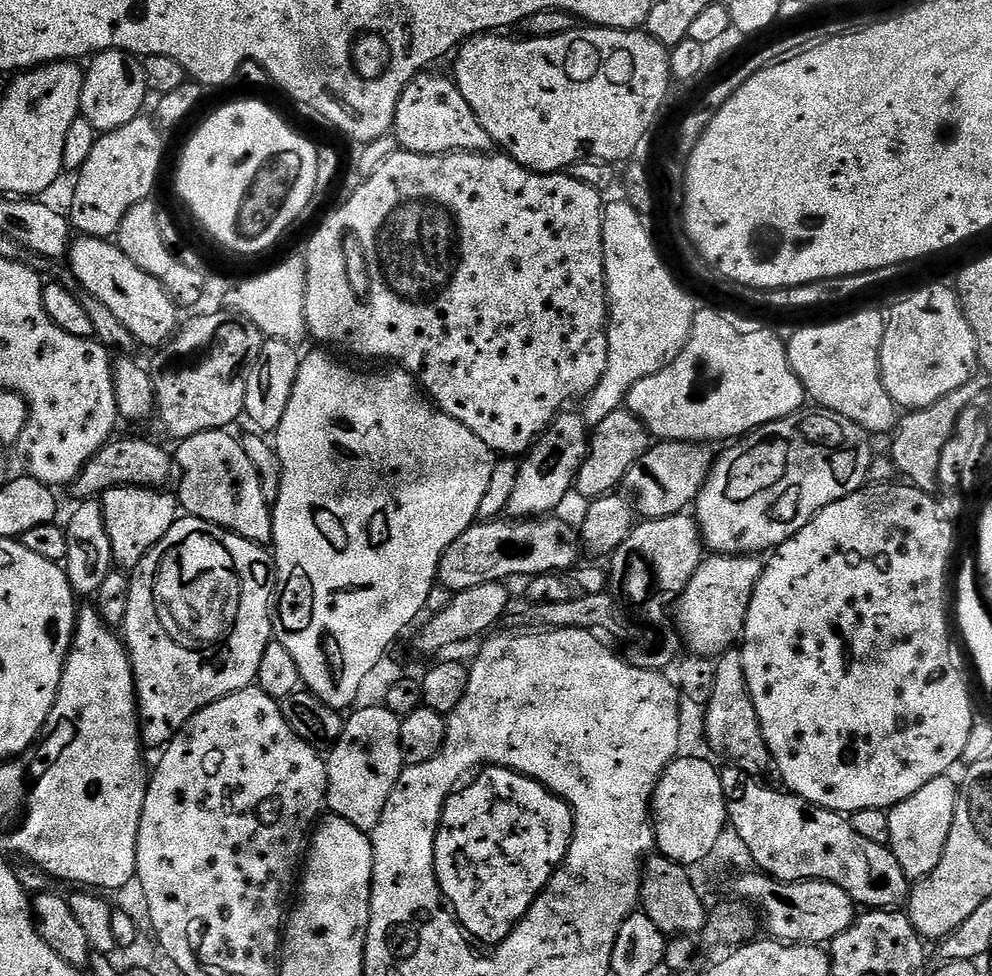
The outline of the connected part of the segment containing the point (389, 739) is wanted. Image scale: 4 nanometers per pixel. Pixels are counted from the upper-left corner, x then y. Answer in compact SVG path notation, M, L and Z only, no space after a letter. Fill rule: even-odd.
M383 706L359 708L357 707L351 713L352 717L349 715L345 719L342 738L338 738L336 745L327 753L328 799L326 804L331 815L346 818L350 826L358 826L358 830L371 834L374 826L378 826L378 822L382 819L382 810L386 810L386 802L406 765L400 745L401 717L395 716L389 708Z

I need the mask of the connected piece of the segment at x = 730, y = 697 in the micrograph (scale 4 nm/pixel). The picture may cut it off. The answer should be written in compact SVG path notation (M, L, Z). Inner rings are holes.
M733 646L723 652L716 660L716 669L718 675L714 695L703 709L704 736L708 739L709 746L728 760L741 760L744 764L760 764L763 760L767 761L768 747L764 741L762 726L758 722L758 714L754 710L754 702L750 698L741 649Z

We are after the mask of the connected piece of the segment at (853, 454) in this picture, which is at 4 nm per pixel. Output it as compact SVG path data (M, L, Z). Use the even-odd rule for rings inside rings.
M819 406L811 410L813 412L801 410L792 416L763 424L725 447L728 449L715 457L712 473L708 475L704 489L696 495L694 505L694 519L700 526L700 535L713 553L750 556L775 550L798 534L798 530L805 528L823 508L837 504L842 498L865 487L874 459L873 437L842 414L834 414Z

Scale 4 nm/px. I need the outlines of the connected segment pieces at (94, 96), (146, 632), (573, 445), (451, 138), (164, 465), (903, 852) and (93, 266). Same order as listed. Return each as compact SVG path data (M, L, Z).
M119 50L98 52L84 68L80 116L88 120L97 133L118 130L118 126L134 122L134 118L145 111L144 99L149 99L149 96L144 65L135 55Z
M181 515L166 530L166 534L156 545L148 551L146 558L131 573L129 586L129 606L122 625L122 639L128 650L128 657L132 663L132 673L136 683L136 706L140 709L140 738L149 749L163 749L178 735L206 706L226 698L243 688L250 688L256 684L258 662L262 662L262 653L266 651L268 641L274 636L274 577L276 575L276 561L273 553L263 544L255 544L242 538L229 528L206 522L197 516Z
M565 410L552 419L539 441L528 449L519 461L520 469L514 482L514 494L510 494L507 515L512 518L544 518L573 491L576 474L588 457L590 430L584 425L579 411Z
M428 75L415 76L398 98L391 130L397 145L403 151L423 156L442 156L445 152L491 153L494 145L490 134L486 134L474 110L470 110L470 102L462 98L455 79Z
M132 436L126 437L125 440L113 438L102 450L98 450L98 454L94 454L94 458L90 458L90 462L86 462L78 478L72 481L70 491L77 496L76 500L81 502L103 497L111 488L121 486L164 490L169 487L172 472L174 480L174 460L166 449L159 448L148 440L135 440Z
M945 774L934 778L934 782L926 782L918 794L910 794L902 802L898 802L888 812L890 818L890 842L894 858L898 858L898 866L902 866L902 874L906 874L909 882L924 880L942 862L942 854L946 850L946 842L950 838L950 826L954 826L956 803L960 797L957 781Z
M80 236L73 239L72 247L68 249L66 264L72 267L69 268L70 274L80 283L81 288L90 290L90 294L94 294L94 298L99 298L122 321L122 326L126 326L126 330L134 334L137 345L144 347L145 344L148 348L159 349L176 335L178 305L172 295L166 291L158 278L138 270L138 266L134 266L134 262L130 262L130 258L126 258L124 251L111 239L99 240L93 236Z

